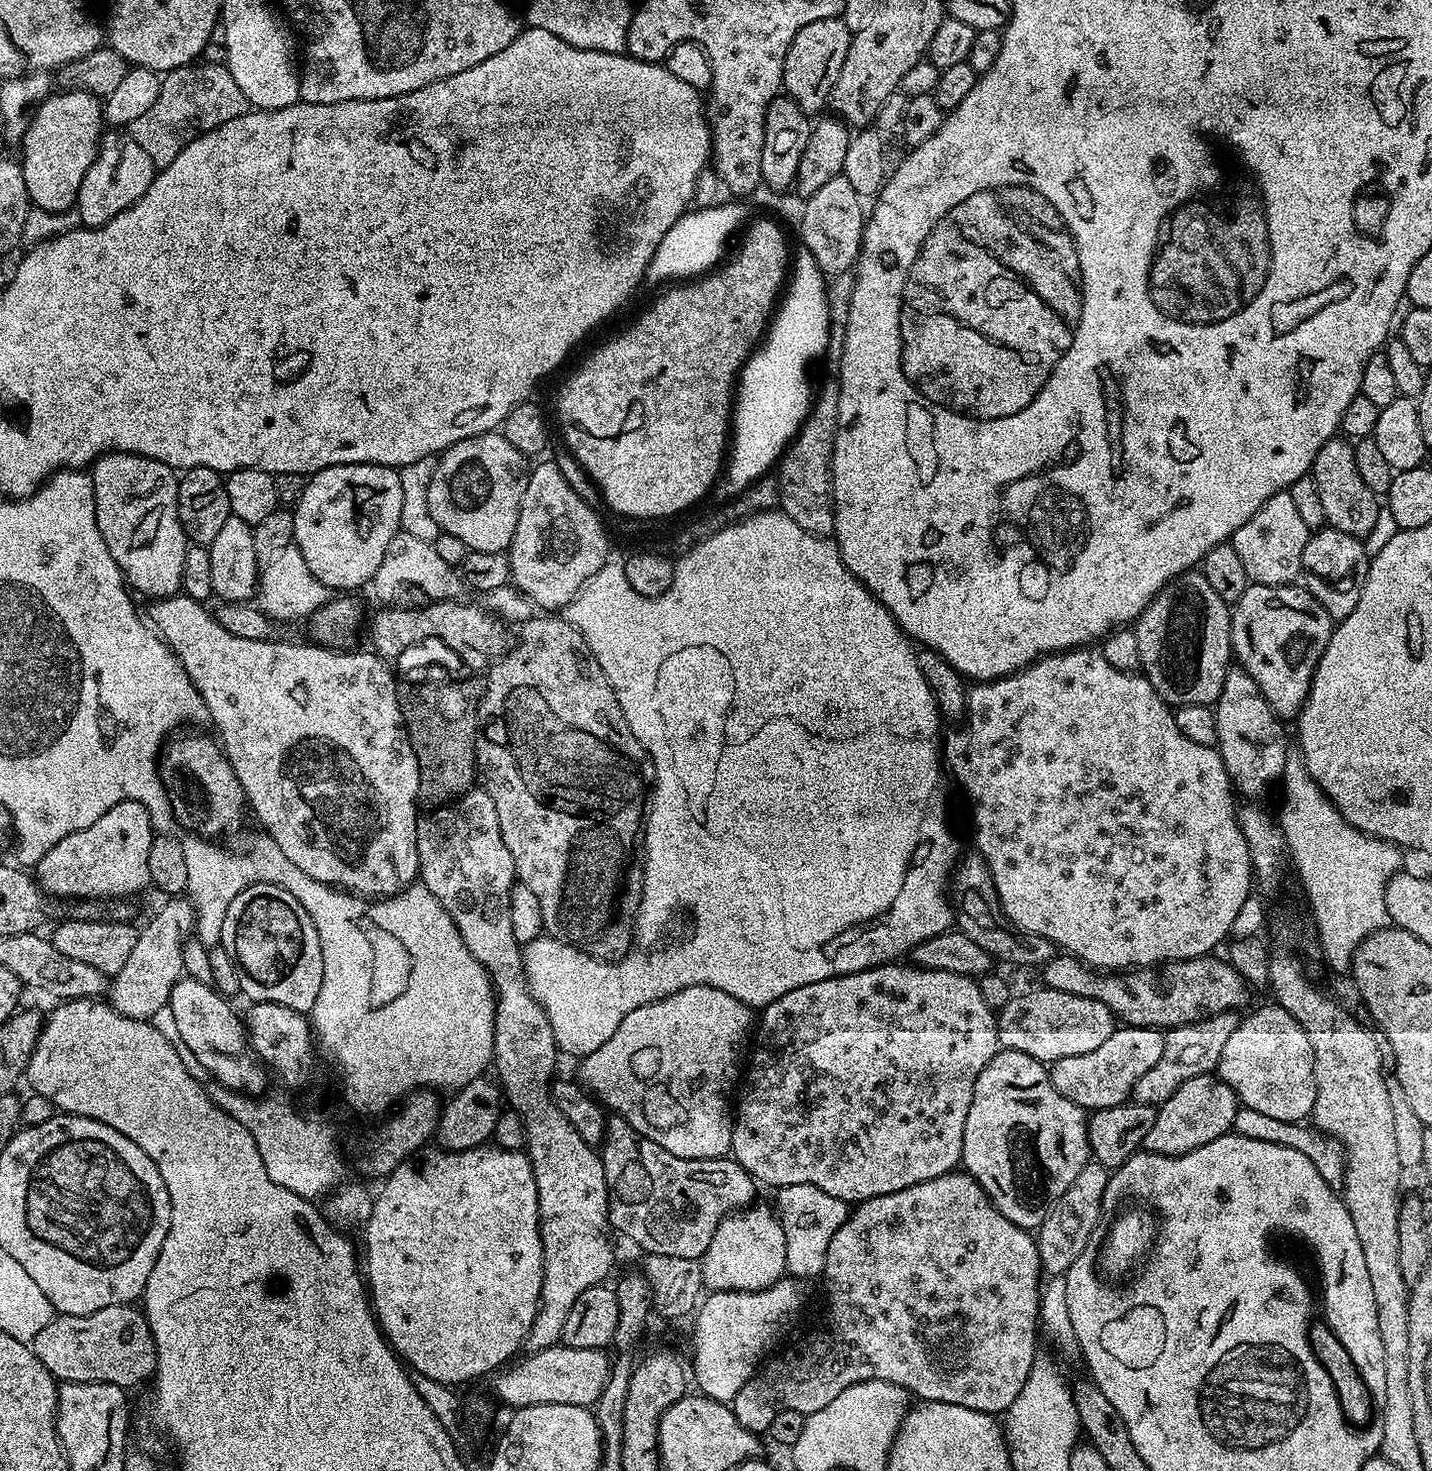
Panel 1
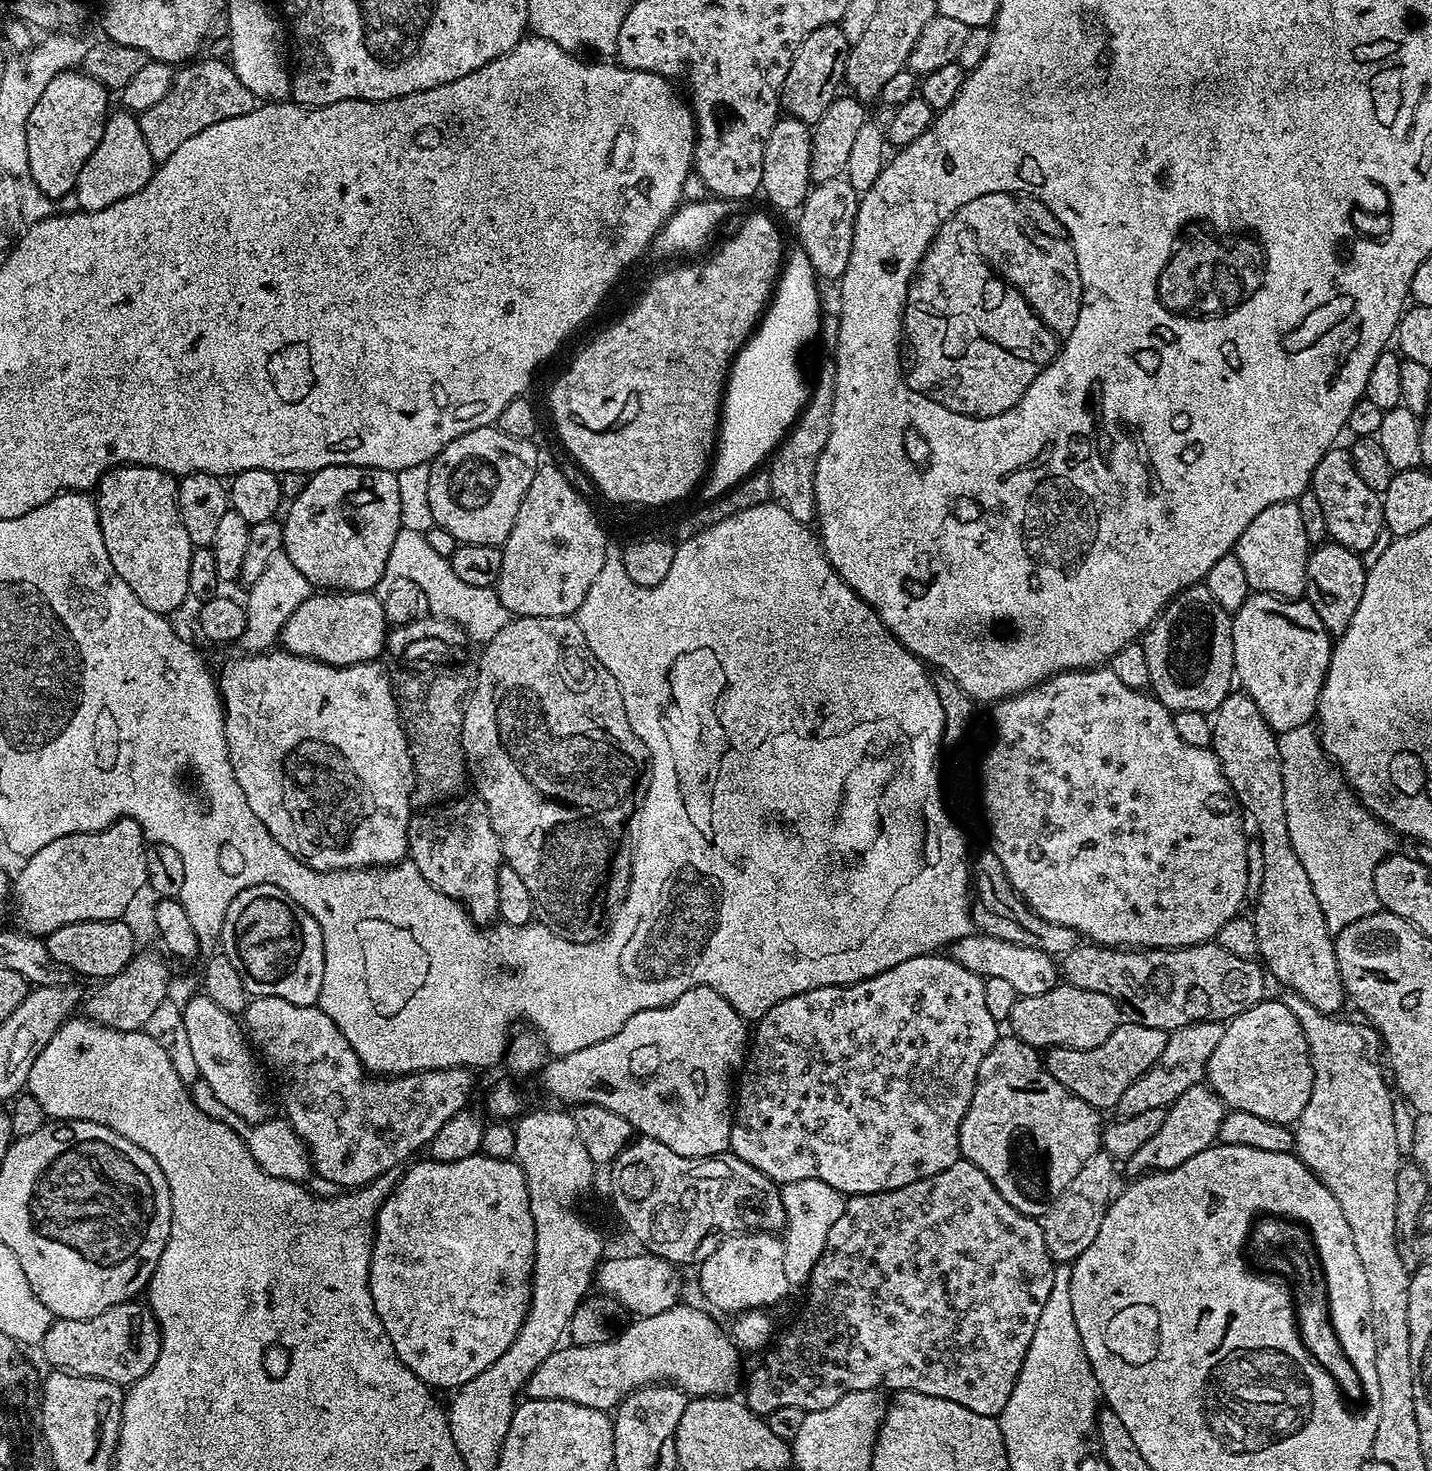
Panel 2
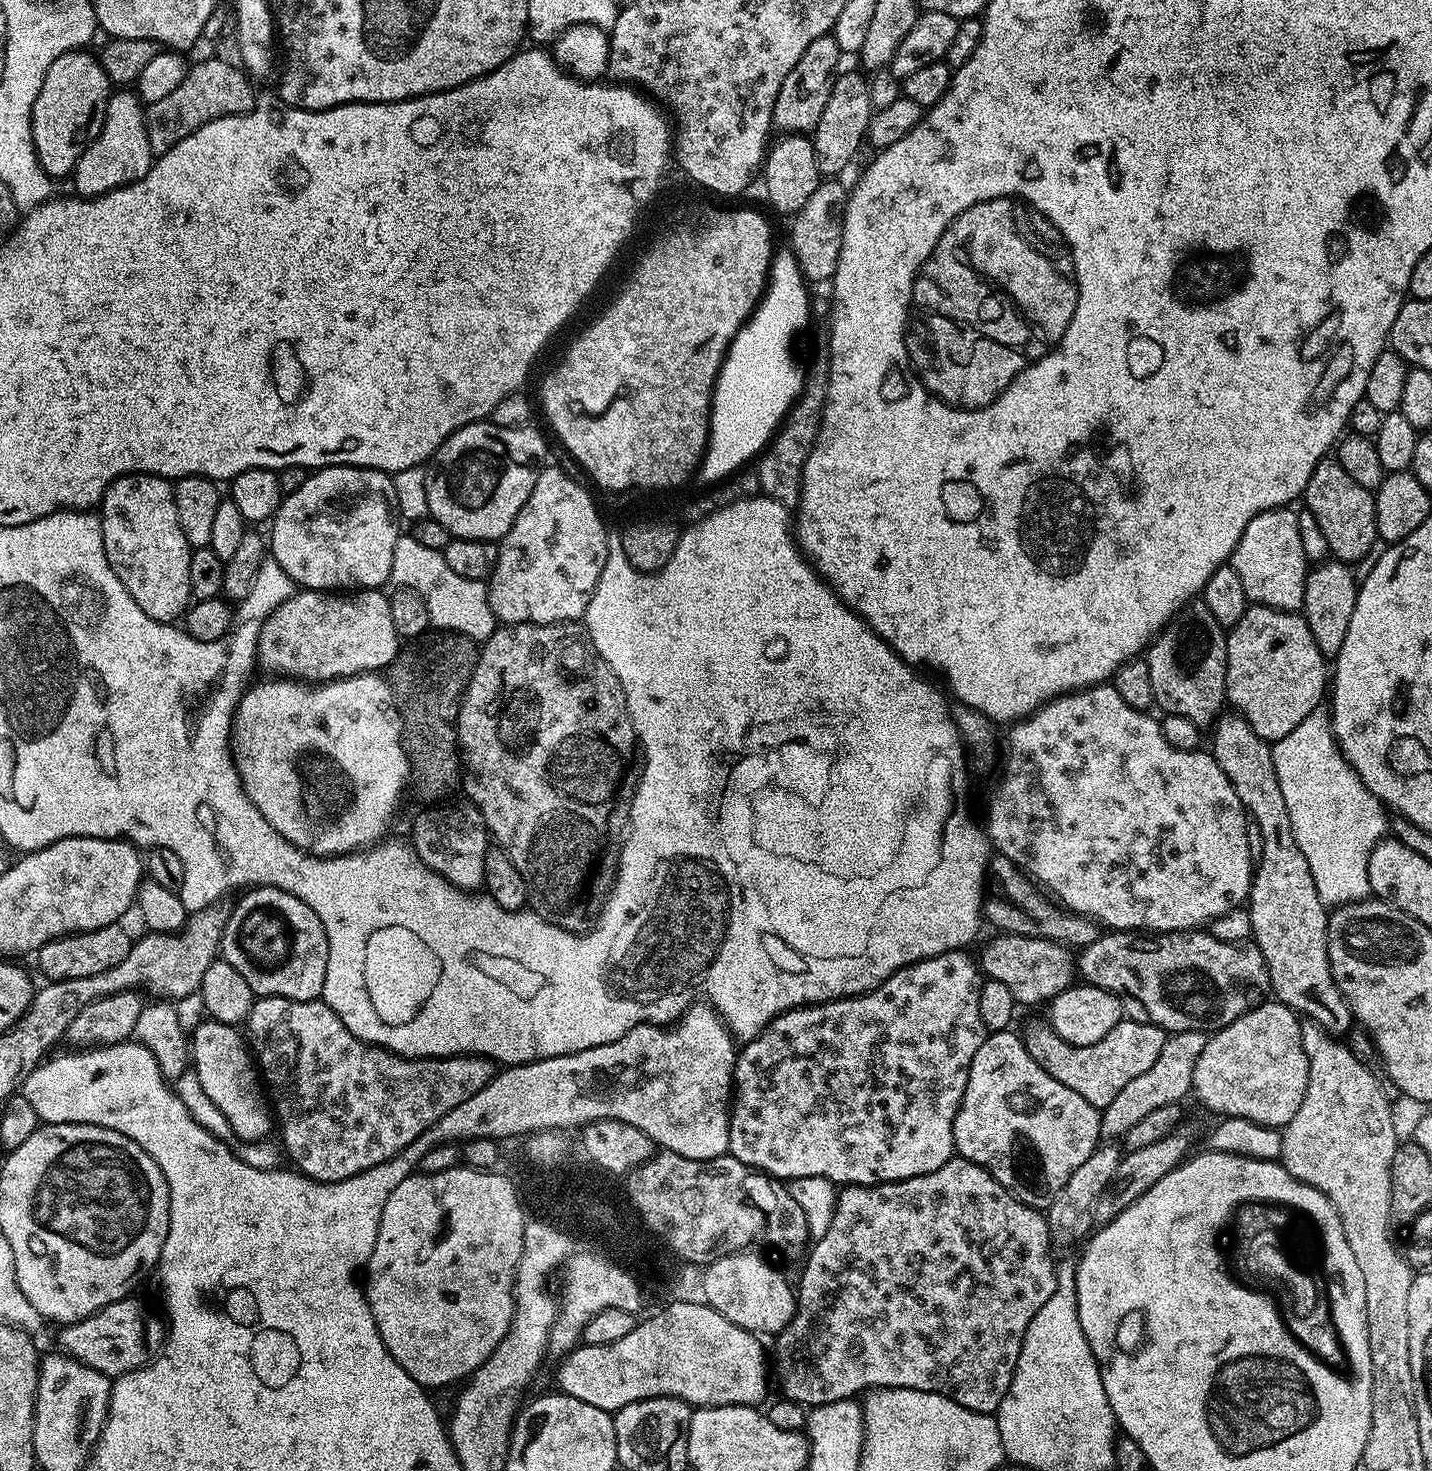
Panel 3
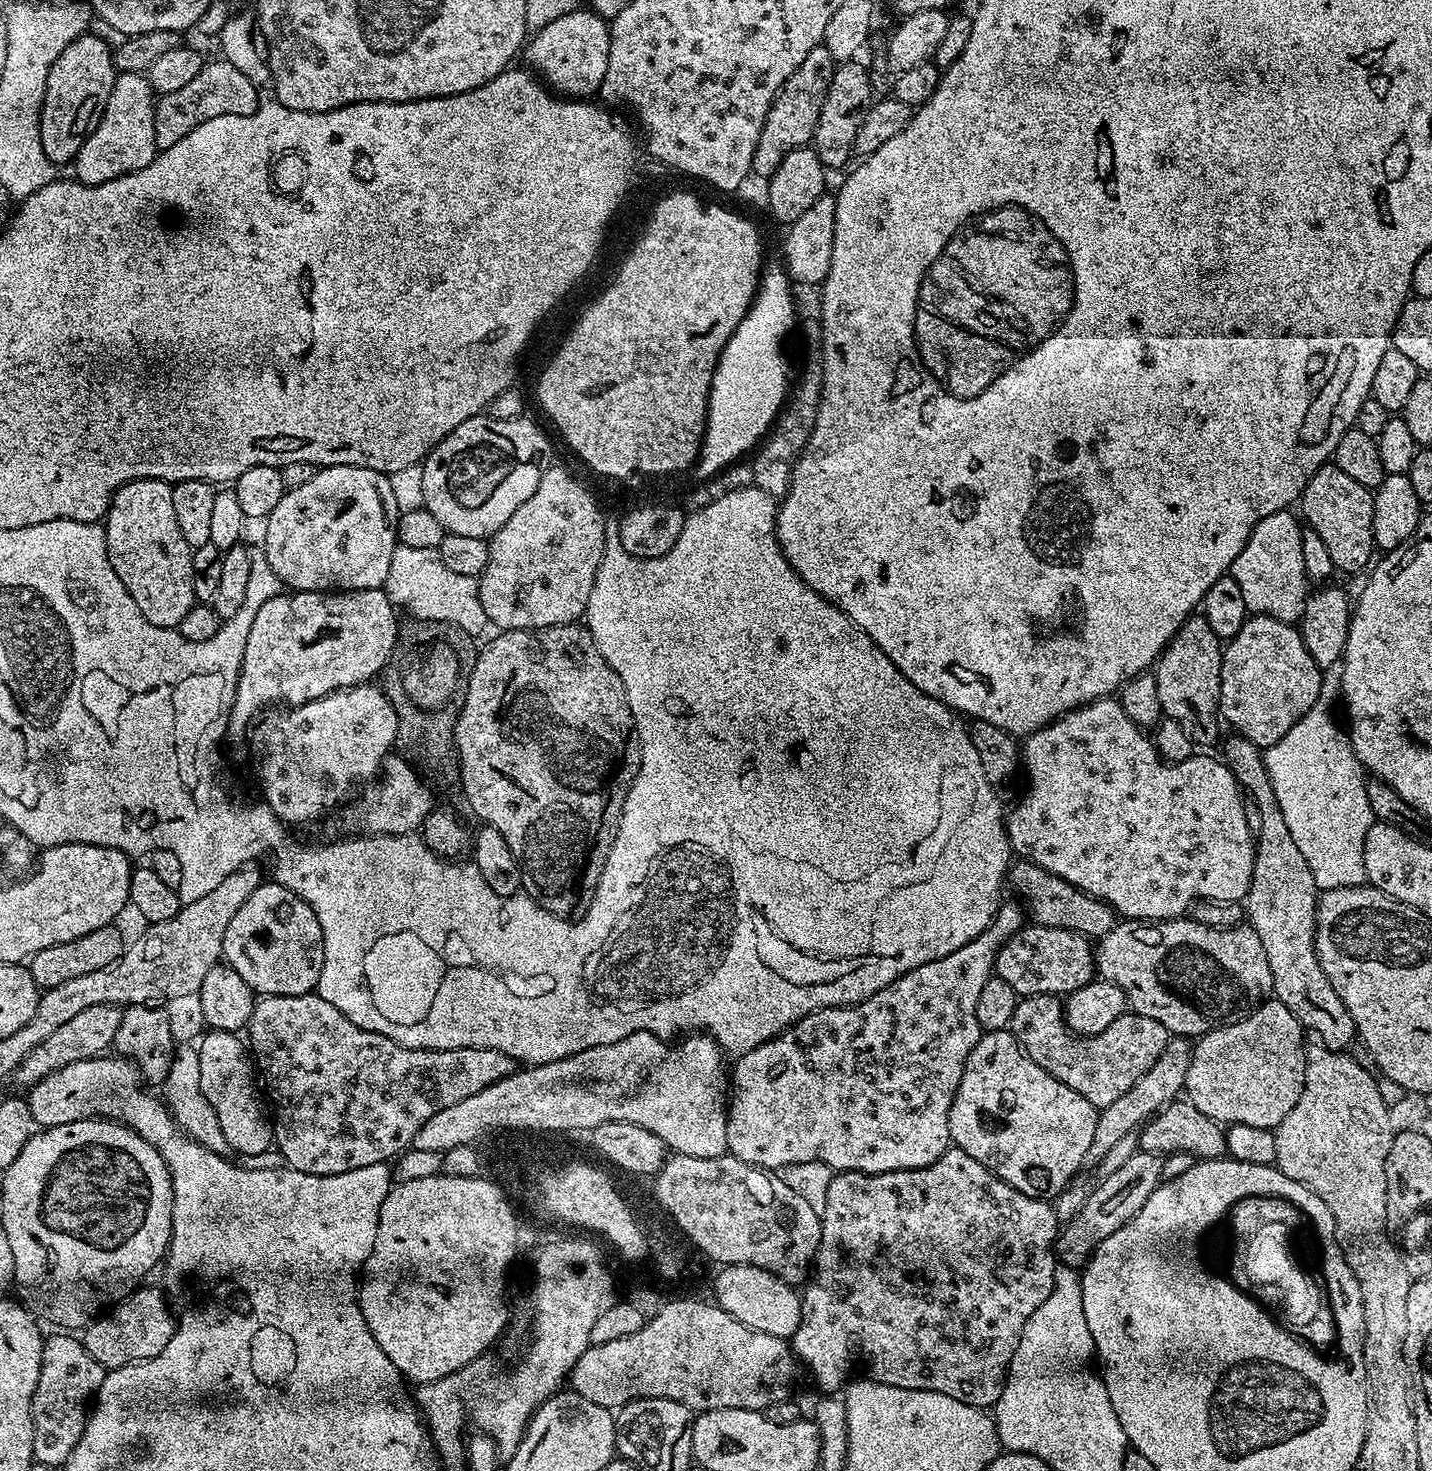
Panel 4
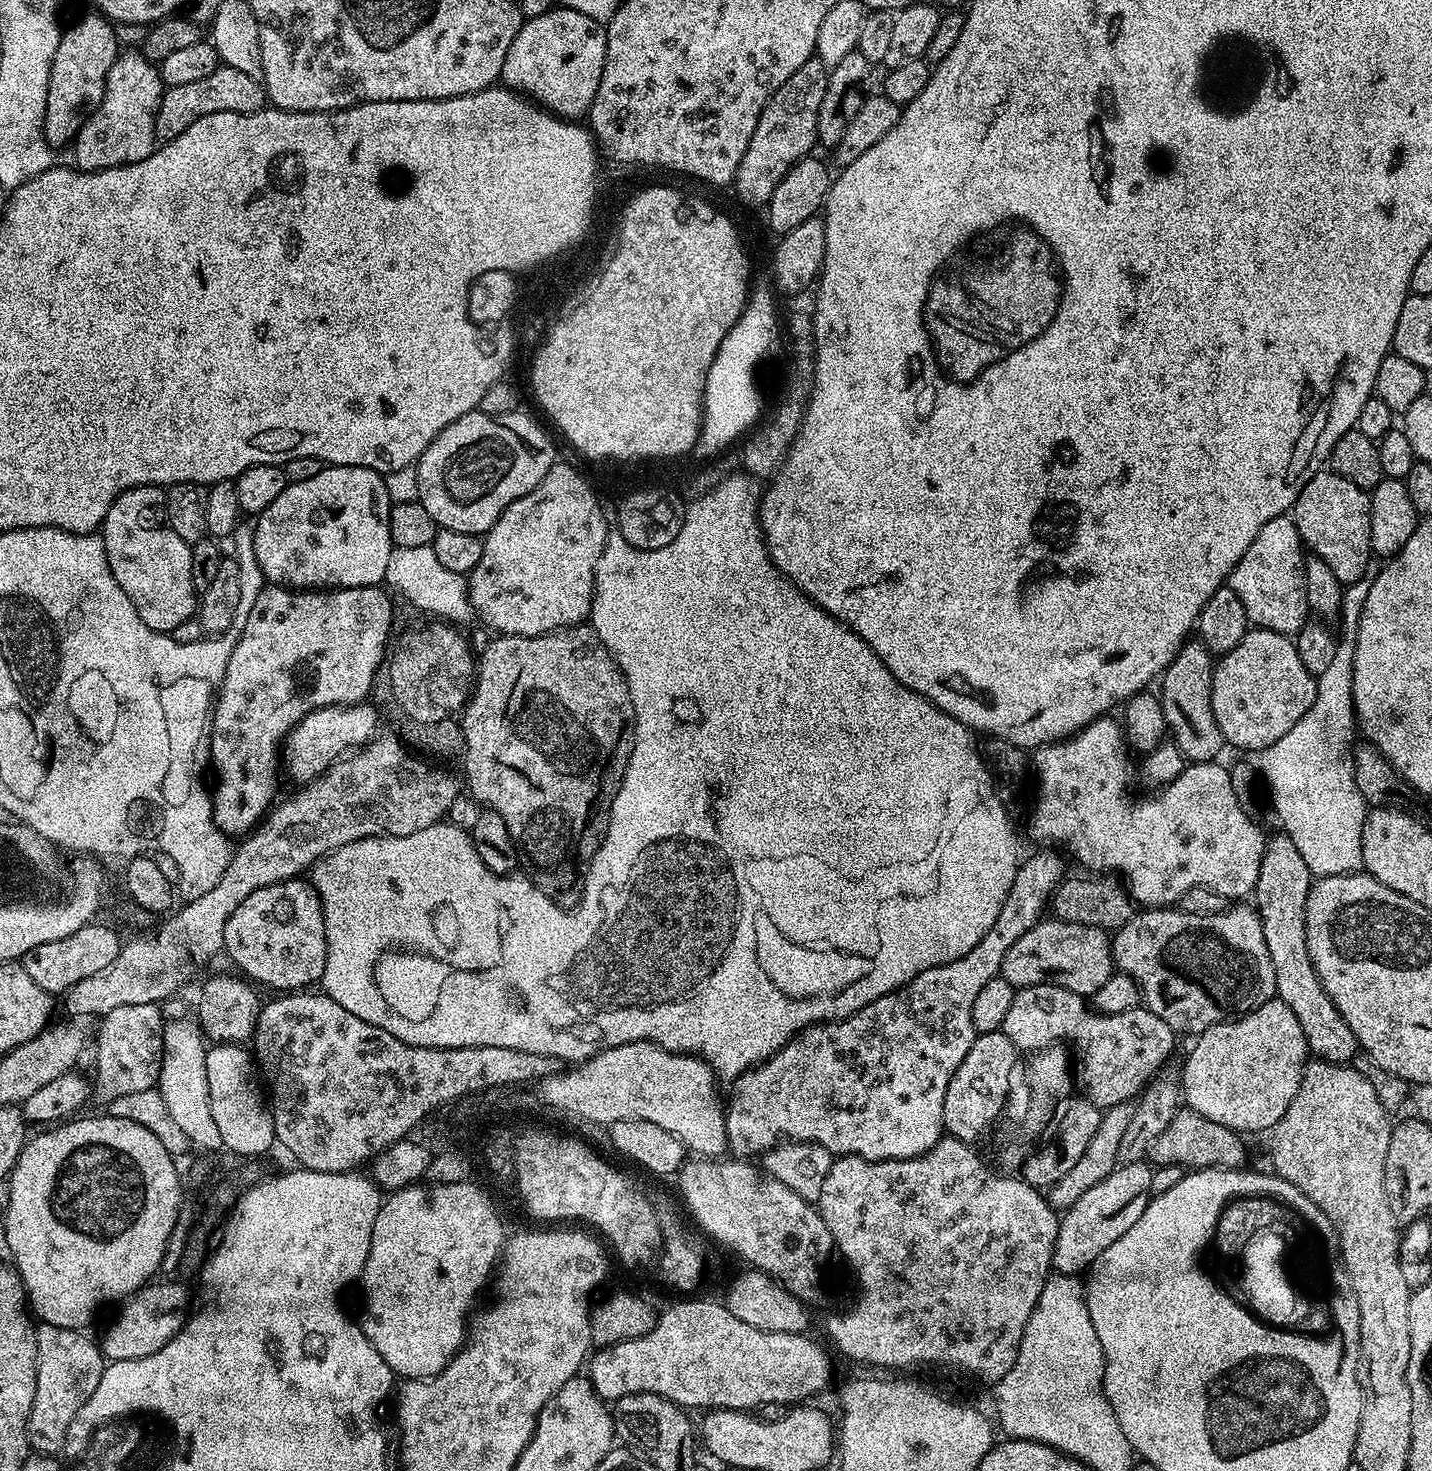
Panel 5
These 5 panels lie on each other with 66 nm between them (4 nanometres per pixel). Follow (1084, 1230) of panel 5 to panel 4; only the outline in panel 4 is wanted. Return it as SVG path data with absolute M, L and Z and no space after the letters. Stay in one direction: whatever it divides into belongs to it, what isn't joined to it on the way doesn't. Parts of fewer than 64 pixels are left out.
M1137 1150L1130 1158L1126 1158L1126 1163L1119 1170L1114 1170L1114 1174L1103 1177L1100 1185L1089 1191L1086 1202L1082 1210L1074 1219L1067 1221L1059 1229L1056 1238L1056 1254L1061 1265L1077 1270L1083 1269L1088 1263L1092 1253L1098 1245L1106 1242L1114 1230L1126 1226L1142 1206L1146 1206L1146 1198L1154 1194L1154 1190L1161 1184L1162 1166L1165 1157L1155 1152L1142 1152Z

